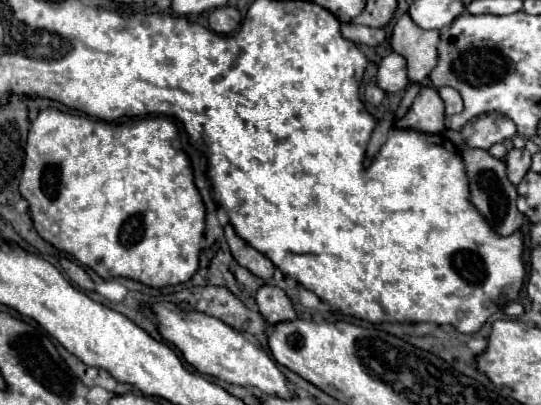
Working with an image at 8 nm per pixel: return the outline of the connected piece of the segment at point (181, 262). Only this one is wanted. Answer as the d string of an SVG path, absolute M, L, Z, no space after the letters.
M56 109L42 111L30 125L28 141L26 141L26 159L24 159L24 173L20 179L20 195L30 205L30 217L34 223L34 229L42 239L52 243L56 249L72 255L80 265L90 267L96 271L102 279L110 277L128 277L134 281L140 281L148 287L160 289L168 285L178 285L188 281L196 269L198 269L198 255L200 255L200 241L204 235L204 203L202 197L194 185L190 161L182 151L176 151L172 147L172 139L176 137L178 129L168 117L144 117L144 119L132 119L126 123L104 123L92 117L80 117L80 115L68 115Z

